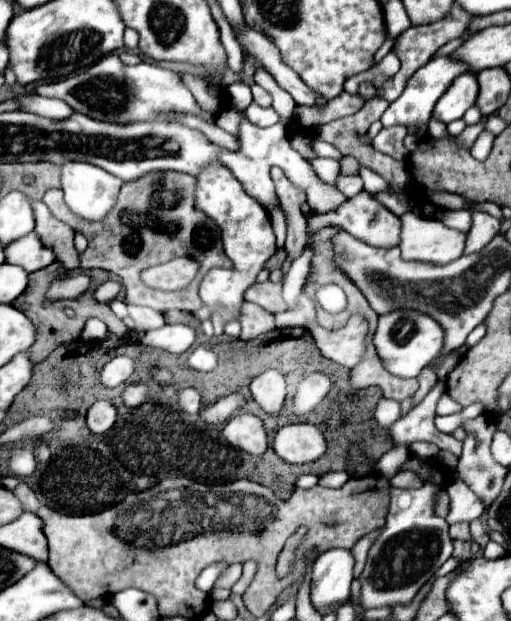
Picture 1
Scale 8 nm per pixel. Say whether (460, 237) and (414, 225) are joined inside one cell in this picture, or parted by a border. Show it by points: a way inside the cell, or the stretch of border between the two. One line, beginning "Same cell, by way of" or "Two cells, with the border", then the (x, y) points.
Same cell, by way of (437, 234)

